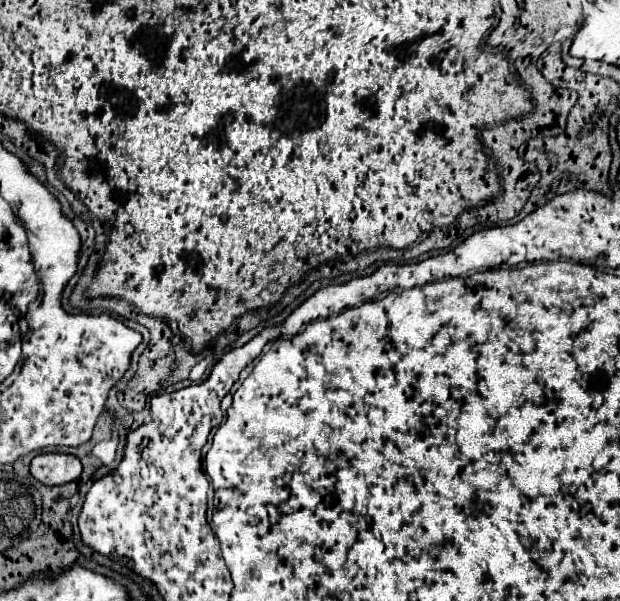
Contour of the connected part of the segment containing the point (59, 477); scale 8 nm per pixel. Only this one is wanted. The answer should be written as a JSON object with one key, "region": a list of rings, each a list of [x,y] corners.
{"region":[[[40,453],[32,459],[30,473],[44,485],[64,485],[80,477],[82,463],[70,453]]]}

